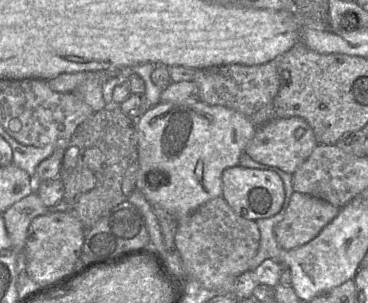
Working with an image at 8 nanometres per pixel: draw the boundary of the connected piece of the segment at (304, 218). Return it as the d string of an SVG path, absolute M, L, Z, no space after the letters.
M294 191L284 217L274 227L278 245L286 251L309 242L337 216L339 210L323 199Z

